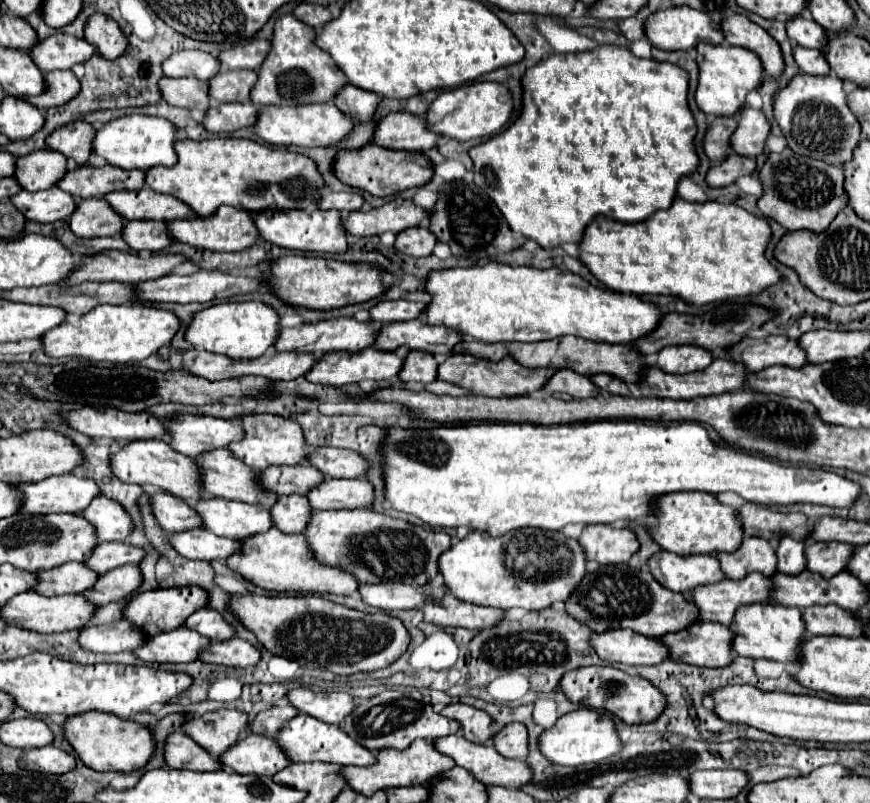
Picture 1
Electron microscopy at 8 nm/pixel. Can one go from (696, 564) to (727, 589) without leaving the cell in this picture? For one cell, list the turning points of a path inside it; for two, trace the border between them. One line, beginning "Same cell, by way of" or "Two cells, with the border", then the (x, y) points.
Two cells, with the border (692, 599), (693, 592), (698, 587), (708, 586), (712, 583), (719, 583), (720, 581), (722, 581), (722, 579), (726, 578)

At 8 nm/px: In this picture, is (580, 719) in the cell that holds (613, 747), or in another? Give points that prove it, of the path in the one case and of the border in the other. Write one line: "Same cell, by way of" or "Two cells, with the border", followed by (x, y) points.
Same cell, by way of (583, 734)

